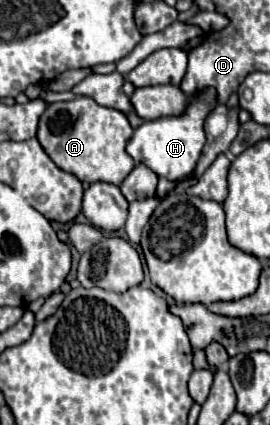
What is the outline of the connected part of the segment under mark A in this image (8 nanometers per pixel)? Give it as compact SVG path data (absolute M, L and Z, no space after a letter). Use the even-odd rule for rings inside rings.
M81 95L71 101L51 103L47 111L41 115L37 131L39 143L59 169L73 173L87 183L105 181L113 185L121 185L121 181L135 167L133 159L125 151L125 145L131 139L131 135L133 127L129 125L127 115L123 111L103 107L95 103L91 97Z

